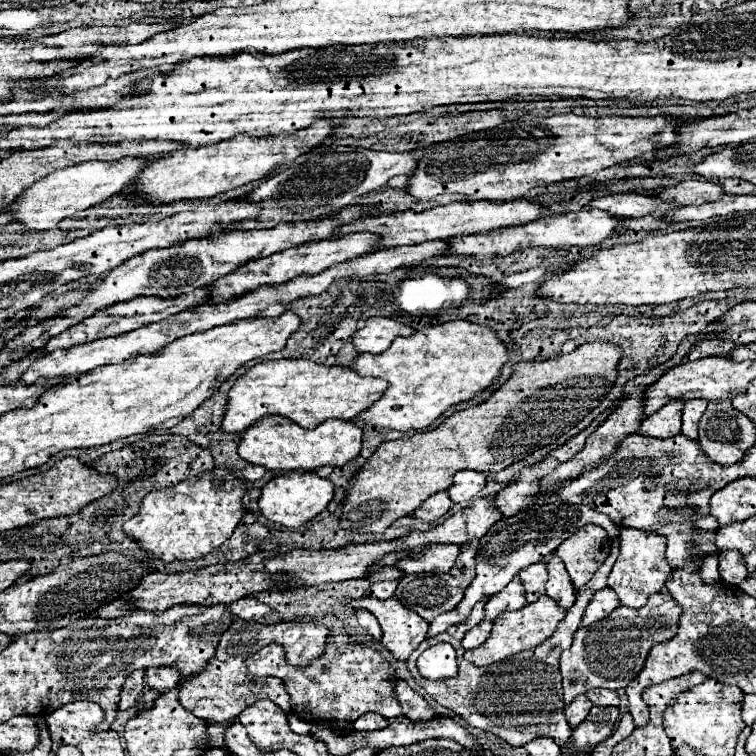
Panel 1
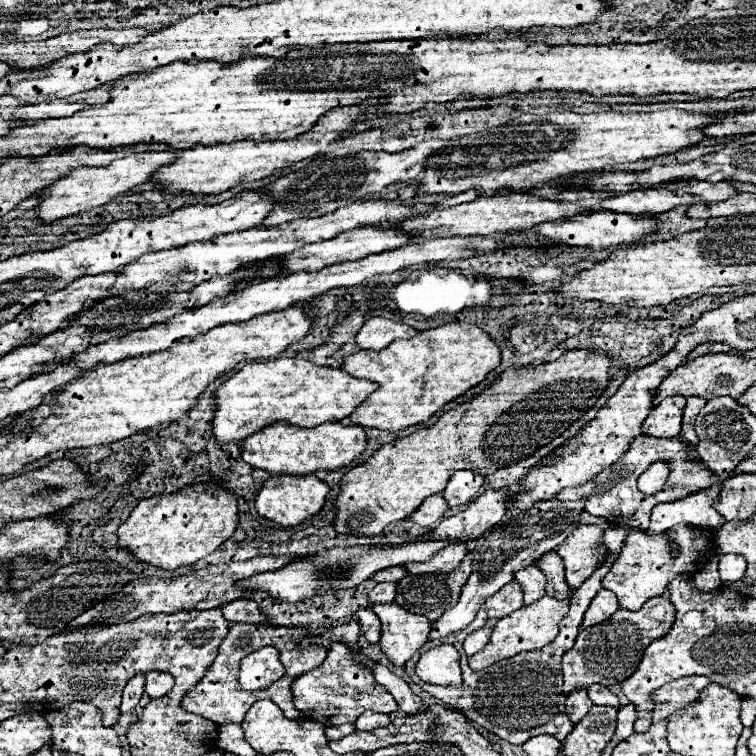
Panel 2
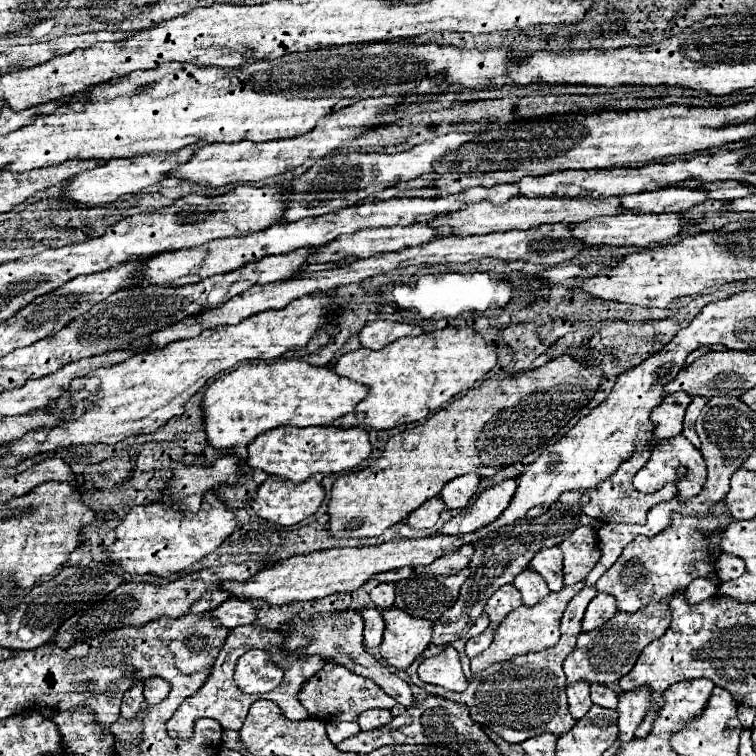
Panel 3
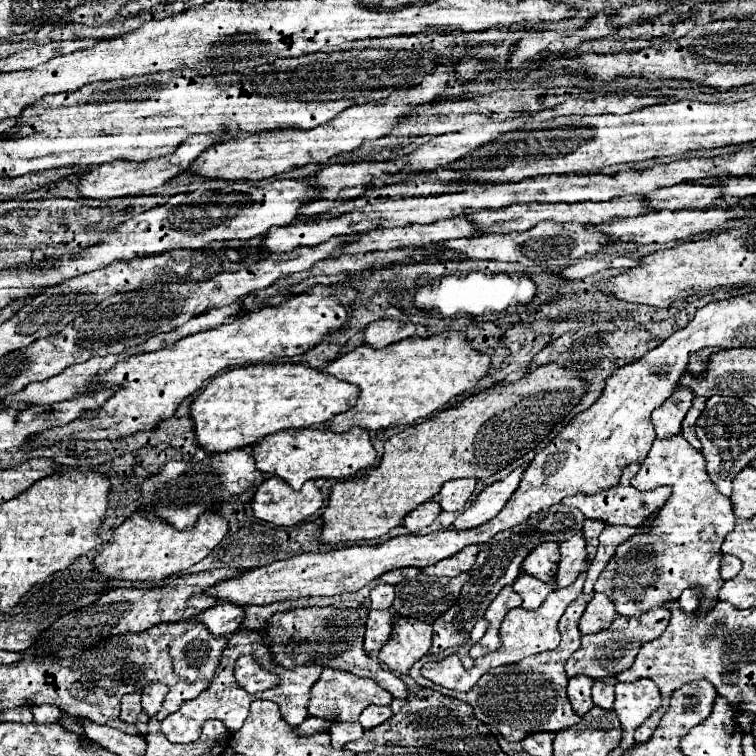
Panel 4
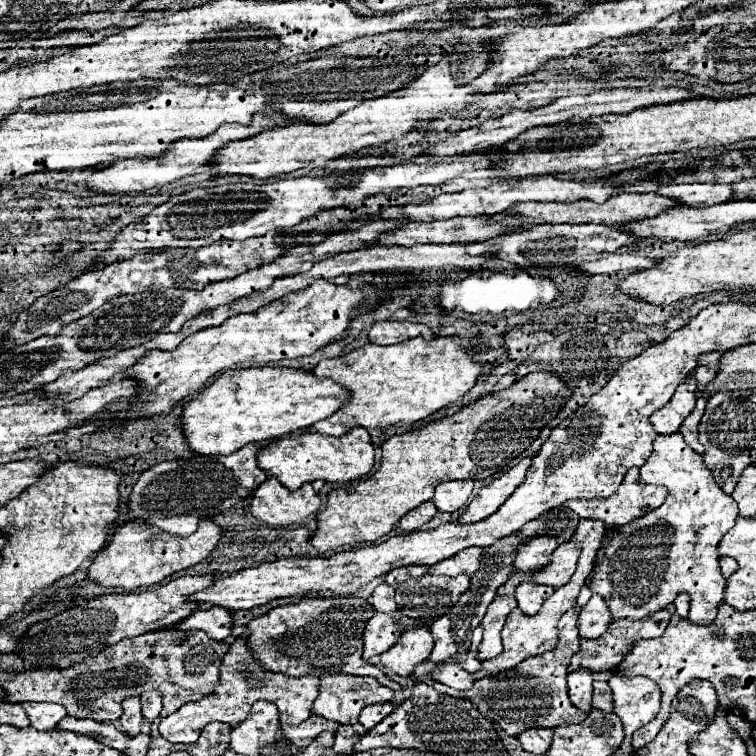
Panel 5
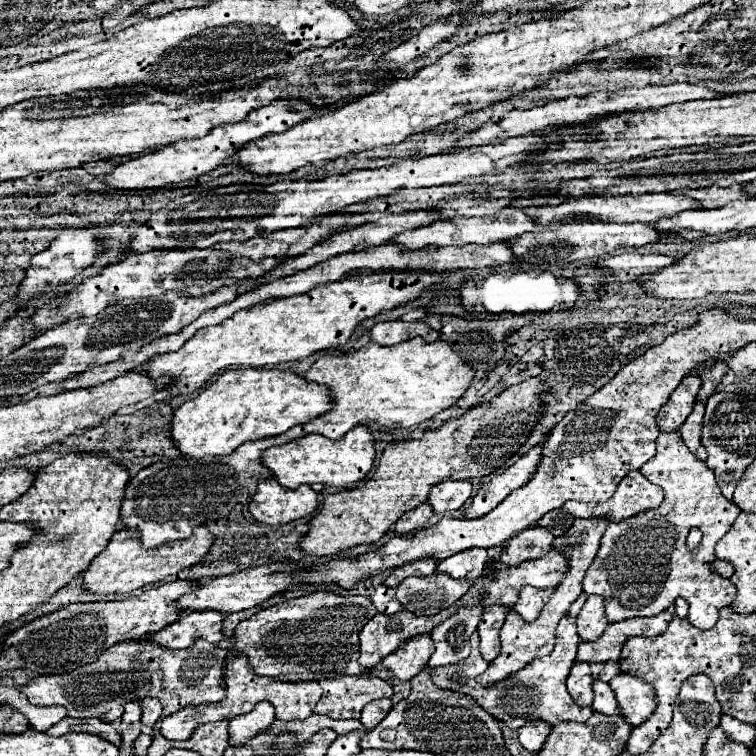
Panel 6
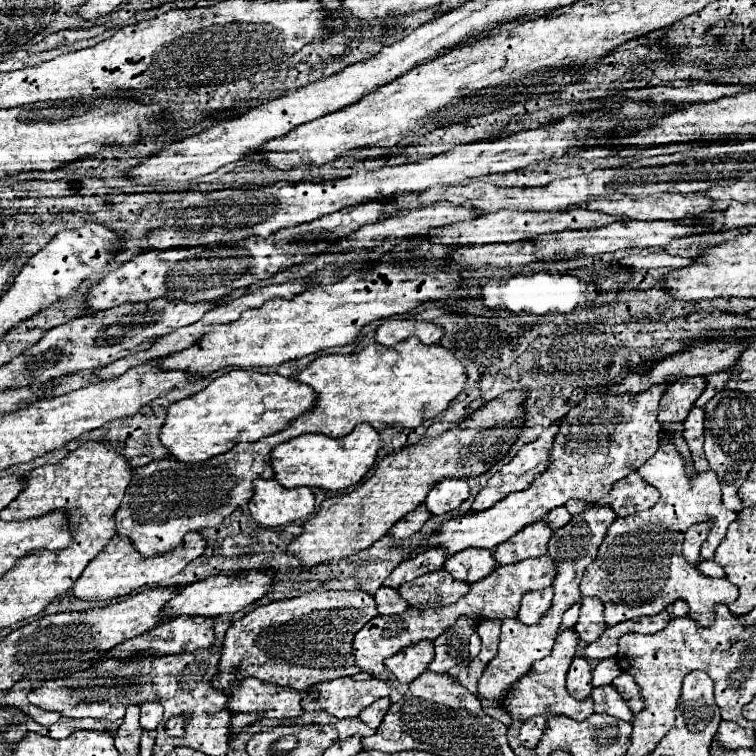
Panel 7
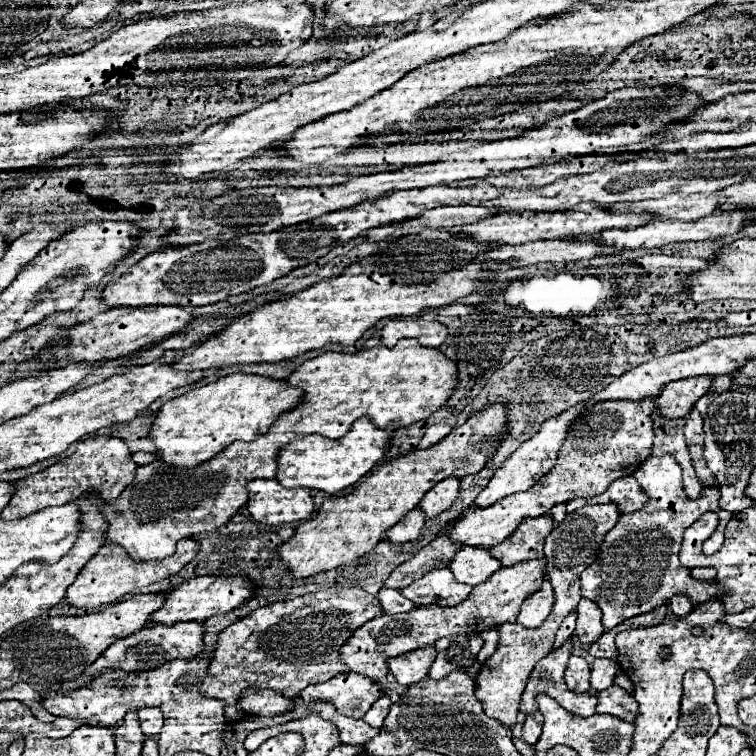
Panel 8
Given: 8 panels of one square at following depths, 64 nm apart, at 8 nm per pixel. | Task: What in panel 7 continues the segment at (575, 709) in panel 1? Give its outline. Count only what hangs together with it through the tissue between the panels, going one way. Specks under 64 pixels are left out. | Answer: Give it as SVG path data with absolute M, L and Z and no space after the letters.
M574 658L570 670L568 670L568 680L566 680L566 688L570 692L570 696L574 696L576 700L586 700L592 692L592 672L590 666L584 658Z

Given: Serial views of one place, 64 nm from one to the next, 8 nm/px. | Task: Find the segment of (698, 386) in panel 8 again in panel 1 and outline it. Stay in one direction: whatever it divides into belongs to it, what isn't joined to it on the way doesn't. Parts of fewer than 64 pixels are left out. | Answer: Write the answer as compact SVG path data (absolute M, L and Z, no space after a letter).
M672 400L652 416L648 416L640 428L638 434L642 436L654 436L654 438L670 438L680 434L680 416L682 416L682 400Z

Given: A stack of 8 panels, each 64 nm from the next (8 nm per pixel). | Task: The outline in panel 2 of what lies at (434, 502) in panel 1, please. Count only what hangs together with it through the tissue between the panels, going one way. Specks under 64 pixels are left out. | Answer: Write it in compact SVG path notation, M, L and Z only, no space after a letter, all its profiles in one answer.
M434 494L422 502L422 506L410 516L410 520L414 520L420 526L432 526L436 520L444 516L446 510L448 510L448 502L444 500L444 496Z

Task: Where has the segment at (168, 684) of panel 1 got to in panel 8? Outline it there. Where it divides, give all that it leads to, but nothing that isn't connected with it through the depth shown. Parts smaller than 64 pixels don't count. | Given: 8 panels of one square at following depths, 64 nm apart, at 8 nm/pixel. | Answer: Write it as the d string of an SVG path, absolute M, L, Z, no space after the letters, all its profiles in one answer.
M142 708L138 710L140 716L140 726L146 736L154 736L162 728L162 712L160 708Z

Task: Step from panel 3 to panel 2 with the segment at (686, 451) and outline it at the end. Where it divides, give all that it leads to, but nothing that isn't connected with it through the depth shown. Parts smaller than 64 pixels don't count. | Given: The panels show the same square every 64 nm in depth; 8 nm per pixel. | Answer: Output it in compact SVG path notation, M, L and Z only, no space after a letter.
M656 462L642 476L638 477L638 488L645 494L652 495L662 488L666 482L666 476L668 476L668 464Z

